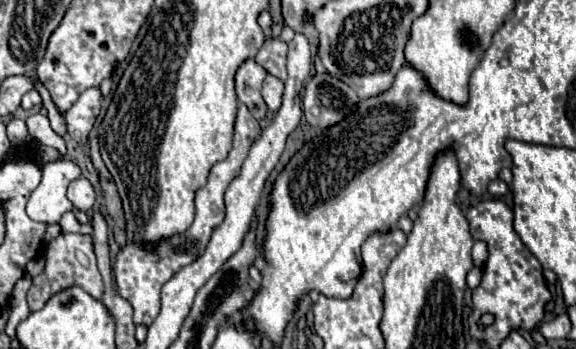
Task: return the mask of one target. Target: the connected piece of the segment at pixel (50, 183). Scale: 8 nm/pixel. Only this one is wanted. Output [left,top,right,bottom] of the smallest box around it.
[27,160,81,224]

